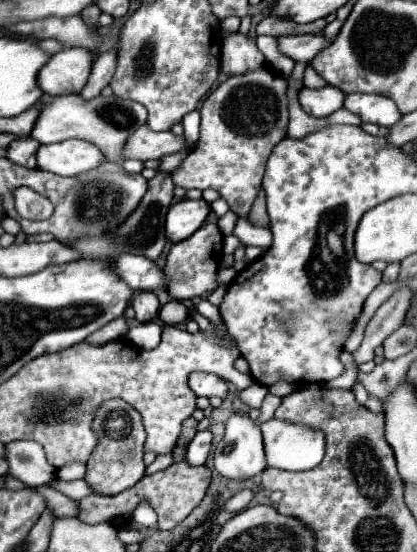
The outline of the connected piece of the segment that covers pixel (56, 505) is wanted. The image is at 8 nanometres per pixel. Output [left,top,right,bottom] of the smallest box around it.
[35,485,77,517]

